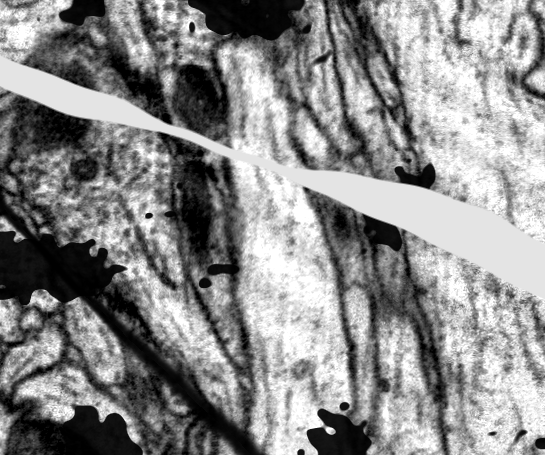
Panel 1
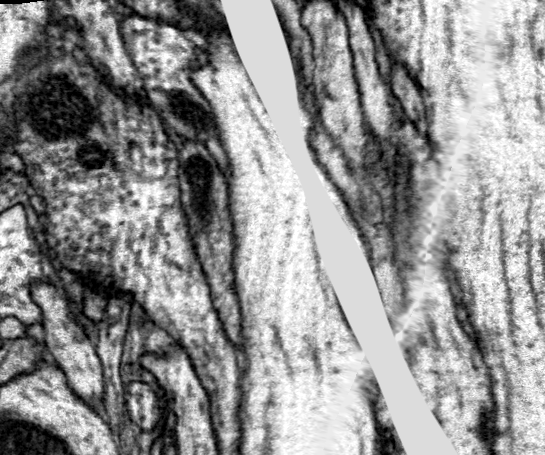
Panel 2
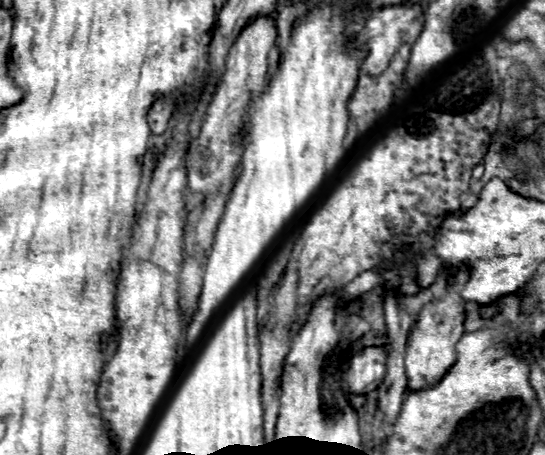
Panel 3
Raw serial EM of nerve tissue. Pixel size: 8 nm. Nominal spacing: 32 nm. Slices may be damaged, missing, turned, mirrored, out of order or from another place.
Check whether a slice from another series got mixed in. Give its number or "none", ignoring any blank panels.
none

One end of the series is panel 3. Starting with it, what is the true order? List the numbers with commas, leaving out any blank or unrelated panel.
3, 2, 1

